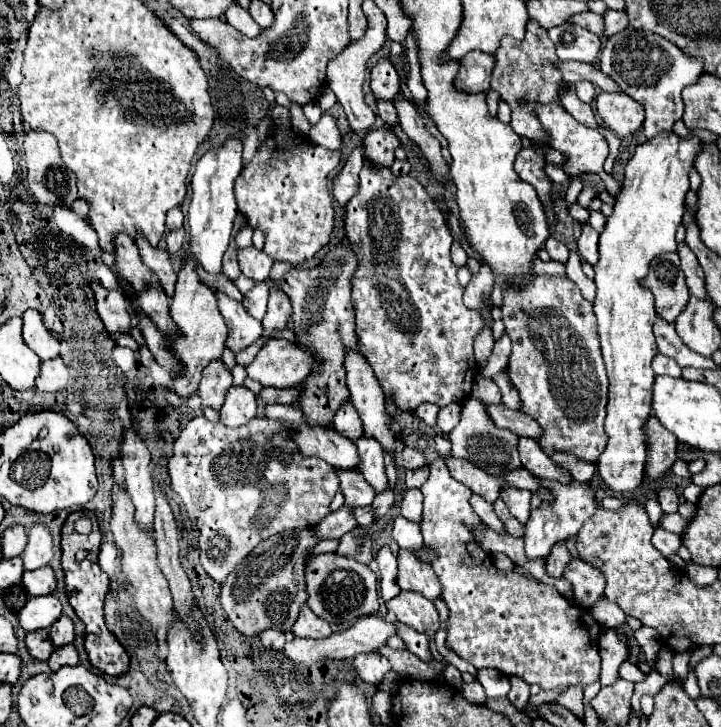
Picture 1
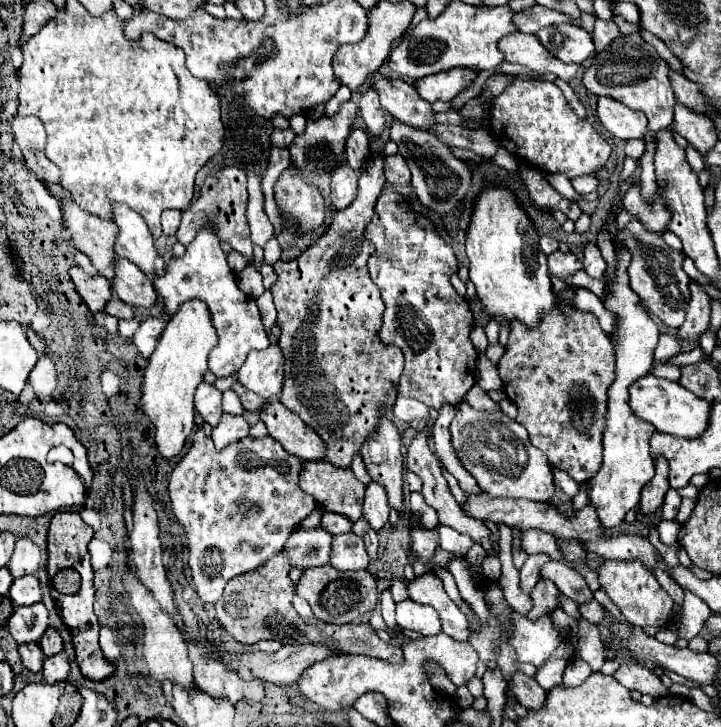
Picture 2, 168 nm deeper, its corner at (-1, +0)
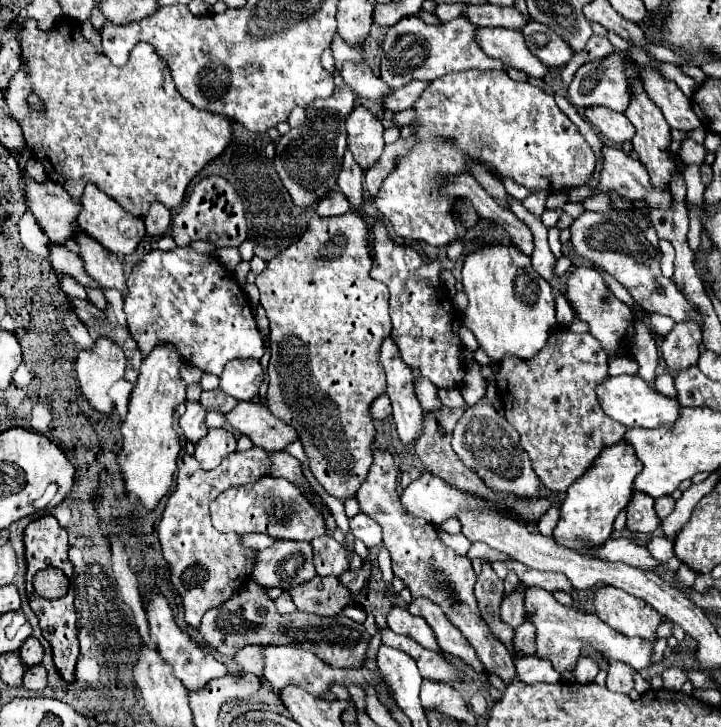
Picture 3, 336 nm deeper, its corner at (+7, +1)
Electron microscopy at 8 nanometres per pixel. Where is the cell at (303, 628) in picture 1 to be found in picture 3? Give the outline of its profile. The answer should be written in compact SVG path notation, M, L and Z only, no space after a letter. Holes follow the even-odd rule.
M284 592L284 594L282 594L280 598L276 598L274 602L276 602L276 610L278 610L280 614L290 614L290 612L296 610L296 606L294 606L294 602L292 602L292 598L290 598L288 592Z

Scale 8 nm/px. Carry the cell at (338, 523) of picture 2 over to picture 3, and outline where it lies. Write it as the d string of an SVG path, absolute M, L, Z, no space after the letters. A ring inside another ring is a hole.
M274 476L262 478L254 486L228 488L210 504L212 524L220 532L266 532L278 540L306 540L324 536L328 526L322 514L290 482Z

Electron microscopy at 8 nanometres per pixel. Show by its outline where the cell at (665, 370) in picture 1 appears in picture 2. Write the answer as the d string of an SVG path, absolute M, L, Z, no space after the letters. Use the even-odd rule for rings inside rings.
M658 365L652 373L656 377L664 377L664 379L670 379L670 381L678 381L680 379L680 369L674 367L674 365Z

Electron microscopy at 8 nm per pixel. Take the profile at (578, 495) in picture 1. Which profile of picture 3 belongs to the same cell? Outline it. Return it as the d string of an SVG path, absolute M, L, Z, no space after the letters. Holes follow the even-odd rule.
M520 582L520 586L506 594L502 606L500 606L500 614L502 614L502 620L514 628L518 628L522 622L524 622L524 594L526 594L526 584Z

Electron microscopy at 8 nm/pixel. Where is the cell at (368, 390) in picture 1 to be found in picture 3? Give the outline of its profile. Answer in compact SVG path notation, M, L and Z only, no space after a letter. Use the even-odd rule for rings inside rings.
M376 448L374 462L368 470L368 476L362 482L360 490L356 492L360 510L364 514L370 514L370 518L374 518L382 526L384 546L390 550L394 576L398 576L406 584L406 588L410 588L412 598L426 596L444 610L450 622L474 646L478 660L482 662L488 674L500 676L506 684L512 682L516 678L514 658L508 654L506 646L502 646L502 642L494 638L490 628L482 622L480 610L476 608L476 598L474 598L476 574L472 570L470 560L466 556L458 556L448 546L442 546L442 542L438 542L438 532L430 522L422 522L420 518L414 518L404 510L396 494L396 478L398 478L398 468L394 456L388 450Z

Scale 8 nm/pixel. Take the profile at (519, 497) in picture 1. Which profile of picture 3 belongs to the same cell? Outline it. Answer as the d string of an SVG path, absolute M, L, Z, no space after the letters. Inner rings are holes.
M488 384L486 396L464 410L462 418L458 420L454 432L452 432L452 448L458 454L458 458L474 470L482 482L496 490L496 492L508 492L514 494L516 498L528 498L536 500L540 498L540 478L534 472L534 466L526 454L526 450L520 446L520 436L518 432L506 422L506 418L498 416L494 410L494 402L498 400L496 386Z

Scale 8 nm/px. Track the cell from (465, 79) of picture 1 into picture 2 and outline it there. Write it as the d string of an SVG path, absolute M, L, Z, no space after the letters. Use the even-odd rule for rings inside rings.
M450 69L444 73L422 77L416 81L414 87L428 103L450 101L458 93L462 93L476 79L476 75L478 71L474 69Z

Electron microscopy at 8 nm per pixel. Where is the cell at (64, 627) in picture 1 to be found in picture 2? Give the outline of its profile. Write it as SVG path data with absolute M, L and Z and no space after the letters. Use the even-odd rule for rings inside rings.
M52 627L46 629L46 635L42 635L42 639L38 641L38 645L40 645L40 649L44 651L46 657L52 657L52 655L56 655L56 653L60 653L64 649L60 633L56 629L52 629Z

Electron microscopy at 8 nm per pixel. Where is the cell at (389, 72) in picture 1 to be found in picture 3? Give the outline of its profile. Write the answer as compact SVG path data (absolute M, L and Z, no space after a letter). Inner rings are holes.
M356 106L346 118L348 130L348 148L354 154L354 160L368 170L382 154L384 140L382 122L364 106Z

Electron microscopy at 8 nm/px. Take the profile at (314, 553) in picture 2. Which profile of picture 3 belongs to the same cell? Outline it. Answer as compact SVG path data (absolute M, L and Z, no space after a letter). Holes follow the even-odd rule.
M278 540L276 544L272 544L266 550L260 550L258 554L258 562L254 564L252 570L252 580L256 580L258 584L266 586L266 588L274 588L280 586L284 590L290 590L290 586L298 586L310 578L316 576L314 564L314 550L310 542L294 542L294 540Z

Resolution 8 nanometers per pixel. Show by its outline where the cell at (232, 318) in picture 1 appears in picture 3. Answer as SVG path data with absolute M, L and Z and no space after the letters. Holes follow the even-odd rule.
M174 248L174 250L150 250L144 254L142 262L134 266L132 274L128 276L128 294L124 296L124 312L130 334L138 342L138 348L146 356L158 342L170 342L178 348L182 358L200 368L206 374L220 376L226 362L232 358L262 358L264 342L254 322L254 310L248 302L240 284L230 276L228 270L212 256L212 254L198 254L194 248Z

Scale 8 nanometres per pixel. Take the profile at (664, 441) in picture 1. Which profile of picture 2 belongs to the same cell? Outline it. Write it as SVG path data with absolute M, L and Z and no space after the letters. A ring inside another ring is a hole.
M658 459L658 463L656 463L656 475L642 489L640 505L638 505L640 511L646 513L646 515L654 513L662 505L664 495L666 495L668 489L670 489L670 485L668 485L668 479L666 479L666 461Z

